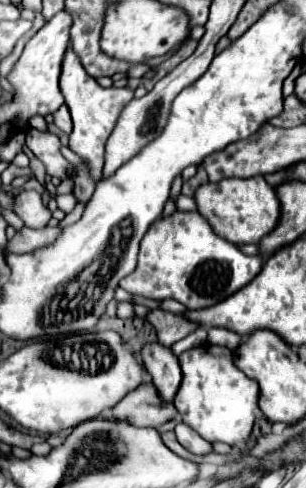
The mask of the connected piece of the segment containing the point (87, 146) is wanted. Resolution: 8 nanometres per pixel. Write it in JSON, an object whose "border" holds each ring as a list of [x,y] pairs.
{"border":[[[68,47],[66,57],[62,61],[62,75],[60,75],[60,89],[62,95],[66,99],[66,105],[70,109],[72,121],[74,121],[74,129],[70,133],[70,149],[82,157],[90,177],[94,179],[94,183],[98,183],[102,179],[102,165],[104,165],[104,147],[106,141],[122,113],[122,109],[134,99],[134,91],[130,87],[124,89],[116,89],[116,87],[100,87],[96,83],[94,77],[90,77],[86,73],[86,69],[80,65],[80,59],[74,55],[72,47]]]}

